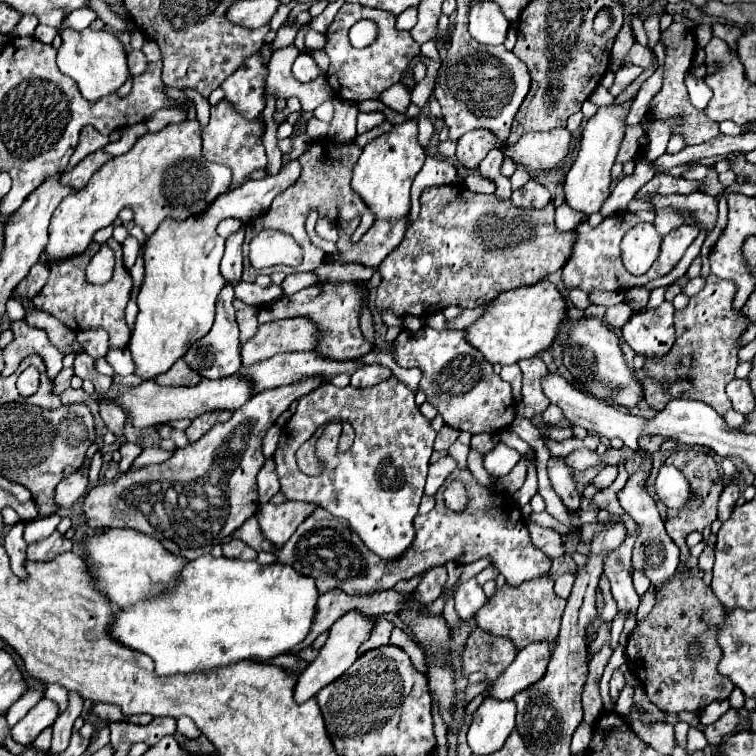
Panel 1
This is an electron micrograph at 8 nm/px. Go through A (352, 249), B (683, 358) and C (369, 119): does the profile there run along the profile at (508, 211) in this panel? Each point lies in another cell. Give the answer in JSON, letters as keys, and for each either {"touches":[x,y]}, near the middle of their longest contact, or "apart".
{"A":{"touches":[394,248]},"B":"apart","C":"apart"}

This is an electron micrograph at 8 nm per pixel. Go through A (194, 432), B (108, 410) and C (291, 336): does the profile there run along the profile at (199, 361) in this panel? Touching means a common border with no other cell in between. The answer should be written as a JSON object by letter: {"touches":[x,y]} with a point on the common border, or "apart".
{"A":"apart","B":"apart","C":{"touches":[240,356]}}

